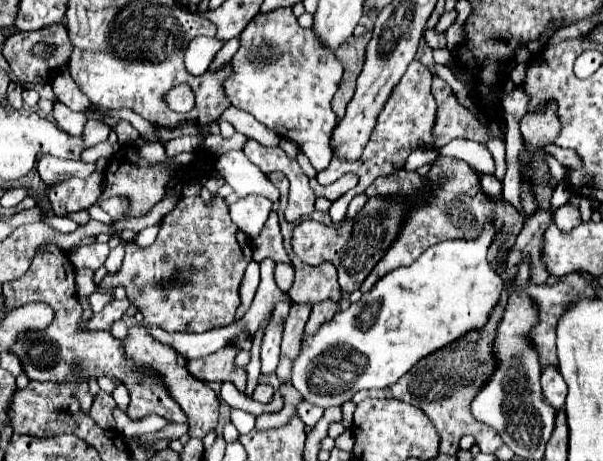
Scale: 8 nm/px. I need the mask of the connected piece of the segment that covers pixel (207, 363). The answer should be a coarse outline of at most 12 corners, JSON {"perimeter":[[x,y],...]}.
{"perimeter":[[223,347],[189,359],[201,381],[231,381],[245,393],[247,373],[233,367],[237,349]]}

